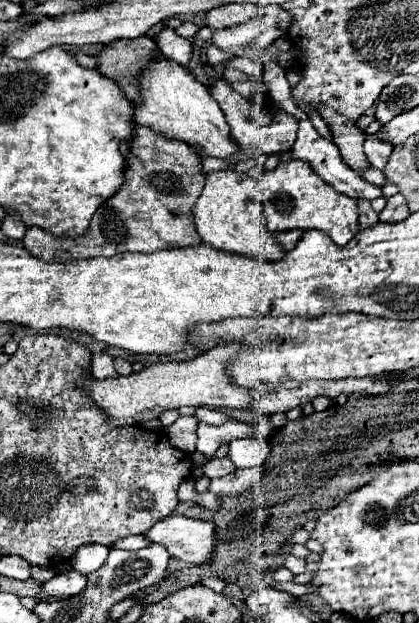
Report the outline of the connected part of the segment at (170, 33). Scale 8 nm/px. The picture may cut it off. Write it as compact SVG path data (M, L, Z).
M164 28L156 36L156 44L158 44L160 52L166 58L170 58L170 60L174 60L174 62L178 62L182 66L186 66L190 62L190 58L192 58L192 42L178 36L172 28Z

